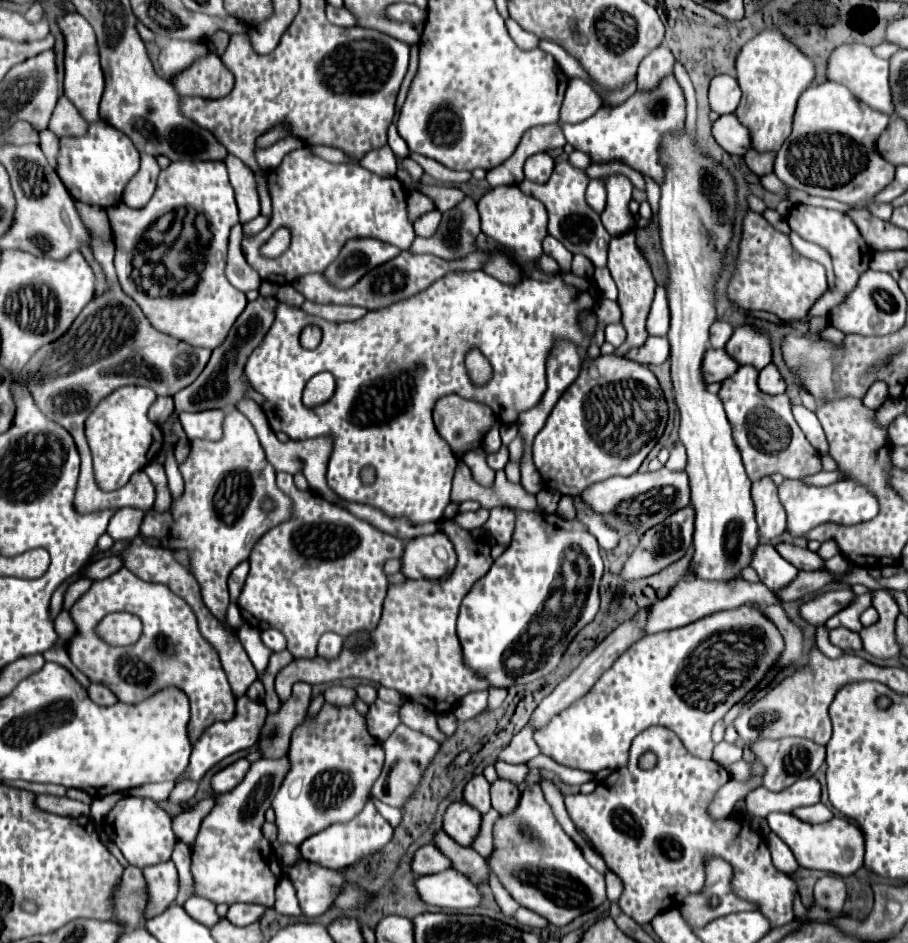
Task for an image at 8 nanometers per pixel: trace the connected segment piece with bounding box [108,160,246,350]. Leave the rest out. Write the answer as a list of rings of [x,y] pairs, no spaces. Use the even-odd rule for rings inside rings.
[[[172,162],[166,170],[160,172],[156,192],[152,200],[140,208],[128,208],[124,202],[116,204],[116,208],[108,208],[108,218],[112,226],[112,236],[116,244],[116,256],[114,266],[119,274],[119,283],[122,290],[138,302],[150,324],[168,336],[178,336],[178,340],[184,340],[186,344],[200,346],[214,350],[222,344],[224,336],[228,336],[230,326],[236,322],[236,318],[246,308],[246,296],[244,292],[236,290],[224,276],[224,264],[226,264],[226,248],[228,248],[228,234],[234,224],[238,224],[238,208],[234,200],[234,190],[228,182],[228,172],[224,162]],[[178,208],[182,208],[182,252],[186,254],[202,254],[202,270],[198,274],[198,282],[190,292],[184,294],[164,294],[164,296],[148,296],[136,286],[131,277],[134,270],[132,258],[136,246],[148,236],[150,242],[156,240],[158,234],[164,232],[164,238],[160,238],[168,250],[172,250],[172,228],[176,228],[178,236]]]

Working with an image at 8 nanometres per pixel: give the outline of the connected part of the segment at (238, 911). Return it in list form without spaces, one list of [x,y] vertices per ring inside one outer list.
[[[232,904],[228,908],[226,918],[234,924],[234,926],[248,926],[252,922],[256,922],[260,918],[260,914],[265,912],[264,906],[256,906],[256,904]]]

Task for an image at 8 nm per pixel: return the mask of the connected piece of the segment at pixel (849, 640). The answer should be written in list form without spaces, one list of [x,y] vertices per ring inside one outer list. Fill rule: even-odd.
[[[845,627],[830,630],[829,639],[834,646],[838,646],[842,650],[859,651],[863,648],[859,633],[852,632]]]

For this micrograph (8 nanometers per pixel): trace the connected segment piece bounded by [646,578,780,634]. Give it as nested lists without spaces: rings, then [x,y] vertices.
[[[744,578],[736,580],[736,584],[720,584],[720,582],[710,582],[710,580],[692,580],[692,582],[680,582],[670,594],[668,598],[658,600],[656,604],[650,606],[650,616],[648,616],[648,624],[646,624],[646,634],[656,634],[656,632],[664,632],[664,630],[674,630],[680,626],[686,626],[690,622],[696,622],[704,616],[710,616],[714,612],[722,612],[722,610],[732,610],[750,602],[760,602],[762,606],[768,604],[780,604],[780,601],[772,592],[760,582],[746,582]]]

